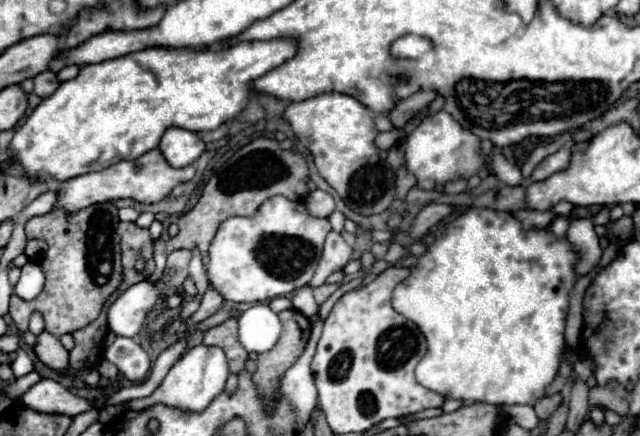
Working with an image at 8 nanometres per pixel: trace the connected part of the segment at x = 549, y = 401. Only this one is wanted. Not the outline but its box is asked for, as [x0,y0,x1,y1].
[535,392,563,420]

